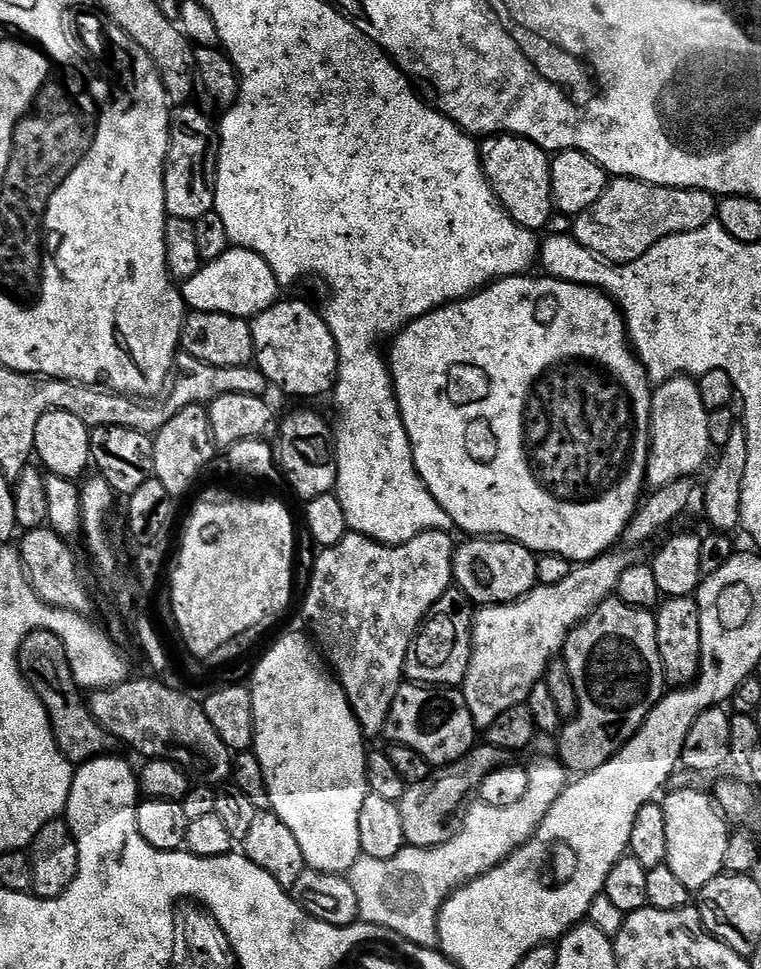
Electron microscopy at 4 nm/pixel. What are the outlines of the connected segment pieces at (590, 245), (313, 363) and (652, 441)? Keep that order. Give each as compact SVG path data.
M627 178L609 179L606 190L594 206L575 217L572 235L586 250L609 264L629 264L662 238L690 230L702 230L718 216L718 200L711 192L697 188L667 188Z
M281 298L264 312L251 317L254 334L255 367L266 374L273 389L281 388L288 396L324 396L336 386L340 359L323 315L304 300Z
M681 374L655 385L648 431L647 478L647 483L653 489L695 477L695 472L704 463L709 463L708 452L713 451L713 446L710 442L708 414L708 408L702 406L702 396L698 394L695 379Z

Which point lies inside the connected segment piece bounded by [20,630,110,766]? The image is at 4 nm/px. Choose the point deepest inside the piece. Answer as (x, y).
(44, 663)

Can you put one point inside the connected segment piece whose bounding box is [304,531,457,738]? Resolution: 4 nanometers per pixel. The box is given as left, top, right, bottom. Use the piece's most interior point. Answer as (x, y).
(366, 601)

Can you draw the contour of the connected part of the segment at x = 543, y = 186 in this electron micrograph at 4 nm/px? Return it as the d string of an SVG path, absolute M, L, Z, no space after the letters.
M511 134L485 139L479 145L479 150L484 177L490 182L494 194L508 212L508 217L518 226L529 228L534 233L547 229L554 211L550 186L552 161L549 153L538 147L533 140Z

